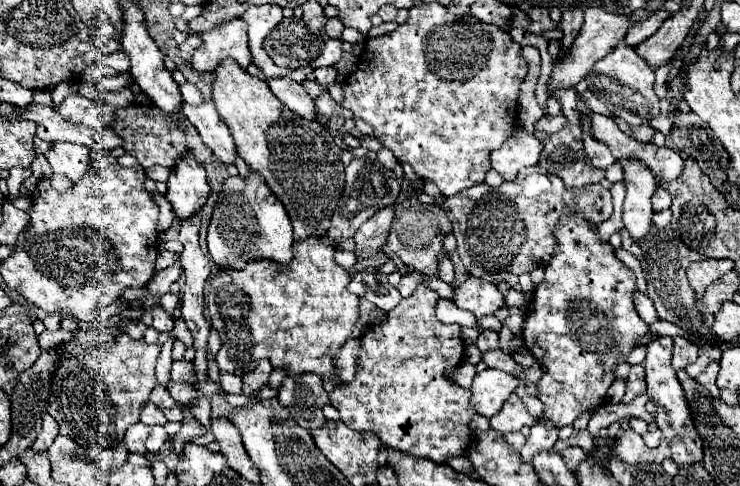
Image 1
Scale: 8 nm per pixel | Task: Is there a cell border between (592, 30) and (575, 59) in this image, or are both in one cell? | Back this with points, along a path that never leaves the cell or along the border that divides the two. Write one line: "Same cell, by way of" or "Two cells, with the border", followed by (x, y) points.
Same cell, by way of (585, 46)

